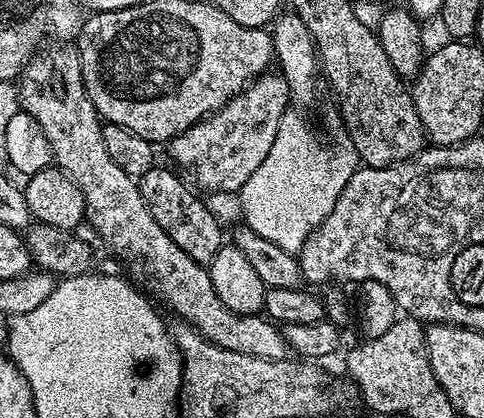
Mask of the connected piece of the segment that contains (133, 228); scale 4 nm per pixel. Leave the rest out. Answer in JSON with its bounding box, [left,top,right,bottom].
[17,48,289,360]

